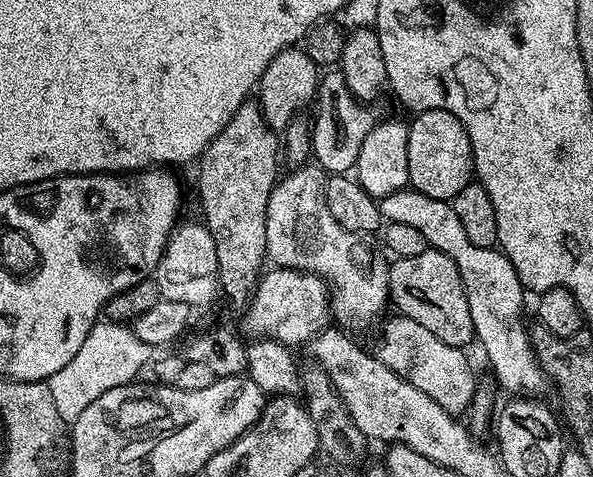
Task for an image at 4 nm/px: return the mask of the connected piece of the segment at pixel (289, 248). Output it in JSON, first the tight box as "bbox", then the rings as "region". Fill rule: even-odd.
{"bbox":[265,163,390,326],"region":[[[302,163],[291,169],[294,170],[275,184],[272,195],[266,199],[265,256],[271,257],[277,268],[315,273],[329,283],[332,286],[330,312],[339,326],[377,322],[387,312],[390,301],[387,258],[374,250],[370,242],[373,240],[367,234],[344,231],[332,219],[332,211],[328,211],[328,202],[324,200],[328,176],[325,169],[314,163]]]}

